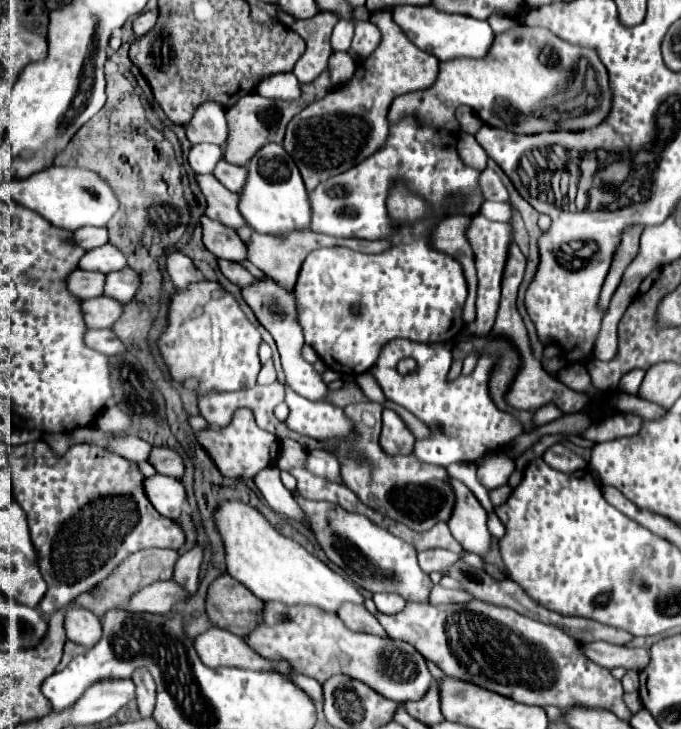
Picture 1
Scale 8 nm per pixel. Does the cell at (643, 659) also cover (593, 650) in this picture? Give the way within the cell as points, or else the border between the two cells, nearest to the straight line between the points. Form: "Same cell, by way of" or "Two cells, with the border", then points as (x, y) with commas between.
Same cell, by way of (618, 652)

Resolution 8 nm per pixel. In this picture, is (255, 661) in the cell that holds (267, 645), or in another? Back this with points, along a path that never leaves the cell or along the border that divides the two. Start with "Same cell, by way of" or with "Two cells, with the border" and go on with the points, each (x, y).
Two cells, with the border (242, 637), (262, 657), (270, 661), (286, 661), (294, 672)

